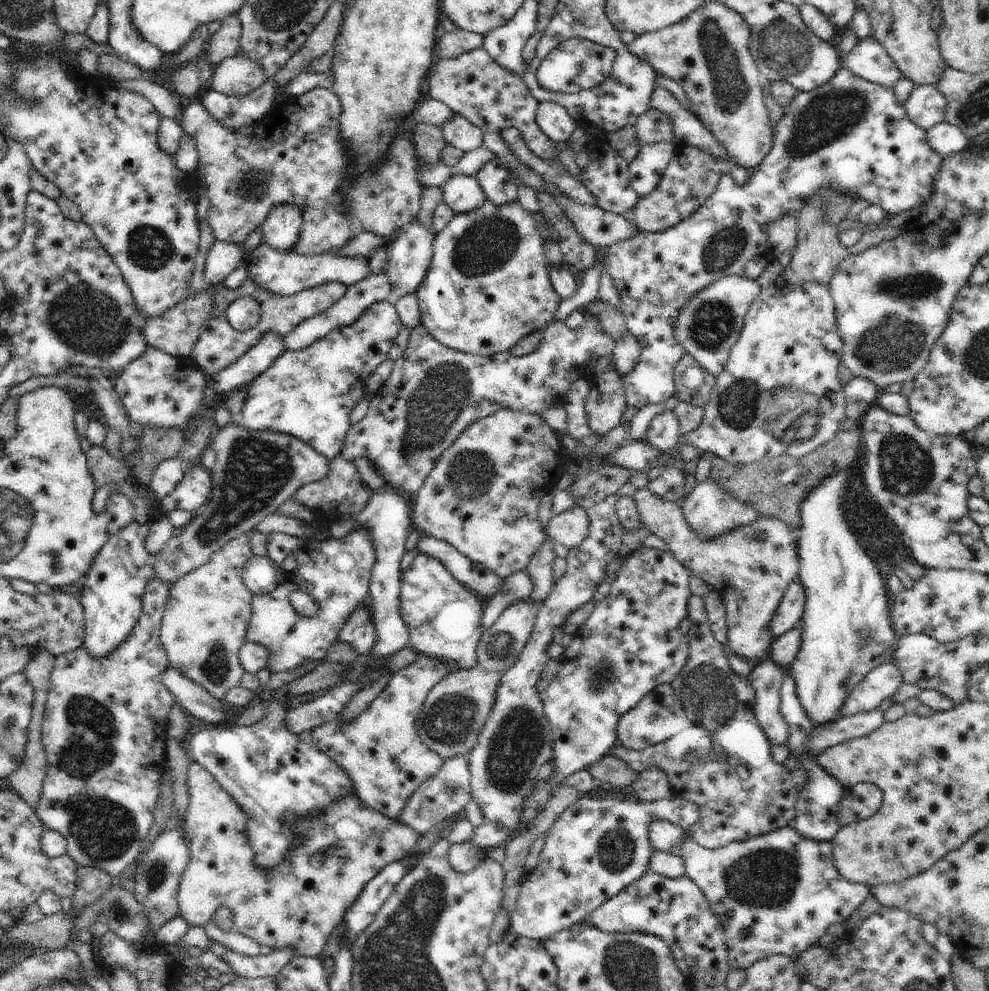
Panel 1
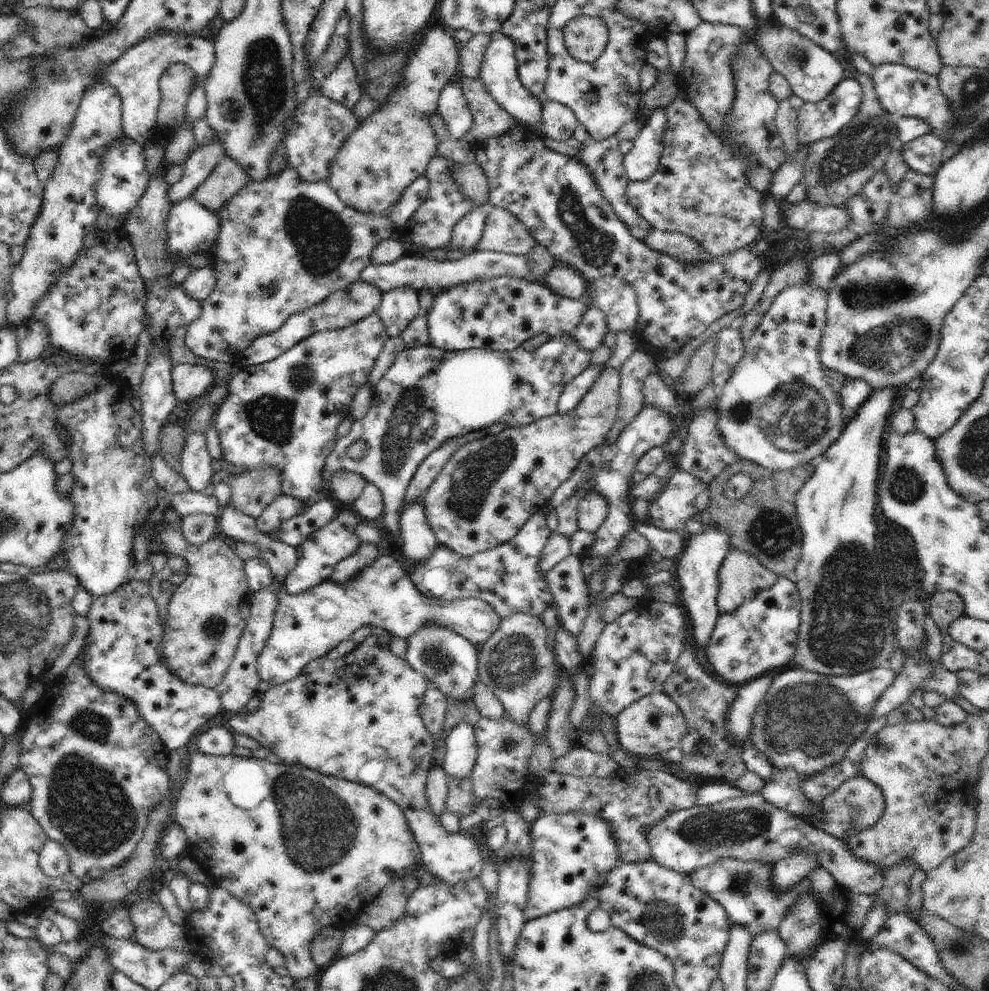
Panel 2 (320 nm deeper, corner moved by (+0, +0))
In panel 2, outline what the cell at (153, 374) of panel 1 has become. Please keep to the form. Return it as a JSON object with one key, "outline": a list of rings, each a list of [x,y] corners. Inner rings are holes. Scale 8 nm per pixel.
{"outline":[[[184,363],[171,370],[174,396],[180,402],[208,394],[217,383],[212,369],[206,365]]]}

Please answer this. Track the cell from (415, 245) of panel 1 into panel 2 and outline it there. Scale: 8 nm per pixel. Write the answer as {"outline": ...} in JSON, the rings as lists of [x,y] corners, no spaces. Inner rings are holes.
{"outline":[[[398,287],[383,294],[378,316],[390,338],[396,338],[420,314],[419,293],[412,287]]]}

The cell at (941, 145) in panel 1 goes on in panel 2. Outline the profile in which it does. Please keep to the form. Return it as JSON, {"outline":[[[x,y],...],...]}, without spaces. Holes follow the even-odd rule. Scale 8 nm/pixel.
{"outline":[[[931,132],[900,146],[906,164],[925,175],[934,175],[942,166],[945,147],[945,142]]]}

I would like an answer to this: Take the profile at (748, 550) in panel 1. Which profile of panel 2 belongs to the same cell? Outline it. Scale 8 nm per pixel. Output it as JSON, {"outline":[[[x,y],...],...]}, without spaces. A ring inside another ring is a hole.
{"outline":[[[729,551],[719,568],[718,610],[732,613],[761,590],[766,590],[779,579],[764,568],[760,561],[744,551]]]}

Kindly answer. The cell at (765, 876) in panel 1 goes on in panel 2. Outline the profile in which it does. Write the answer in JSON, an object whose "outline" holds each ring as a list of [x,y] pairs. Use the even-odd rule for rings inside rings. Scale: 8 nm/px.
{"outline":[[[732,857],[719,858],[691,874],[692,886],[704,891],[721,904],[734,925],[742,925],[751,932],[752,938],[764,931],[780,931],[783,918],[802,893],[812,895],[810,879],[804,878],[792,891],[776,893],[769,889],[772,865],[744,862]]]}

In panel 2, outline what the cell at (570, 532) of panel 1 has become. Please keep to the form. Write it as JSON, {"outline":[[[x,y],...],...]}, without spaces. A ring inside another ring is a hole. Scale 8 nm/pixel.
{"outline":[[[590,489],[577,508],[578,528],[595,533],[606,520],[608,511],[607,498],[596,489]]]}

